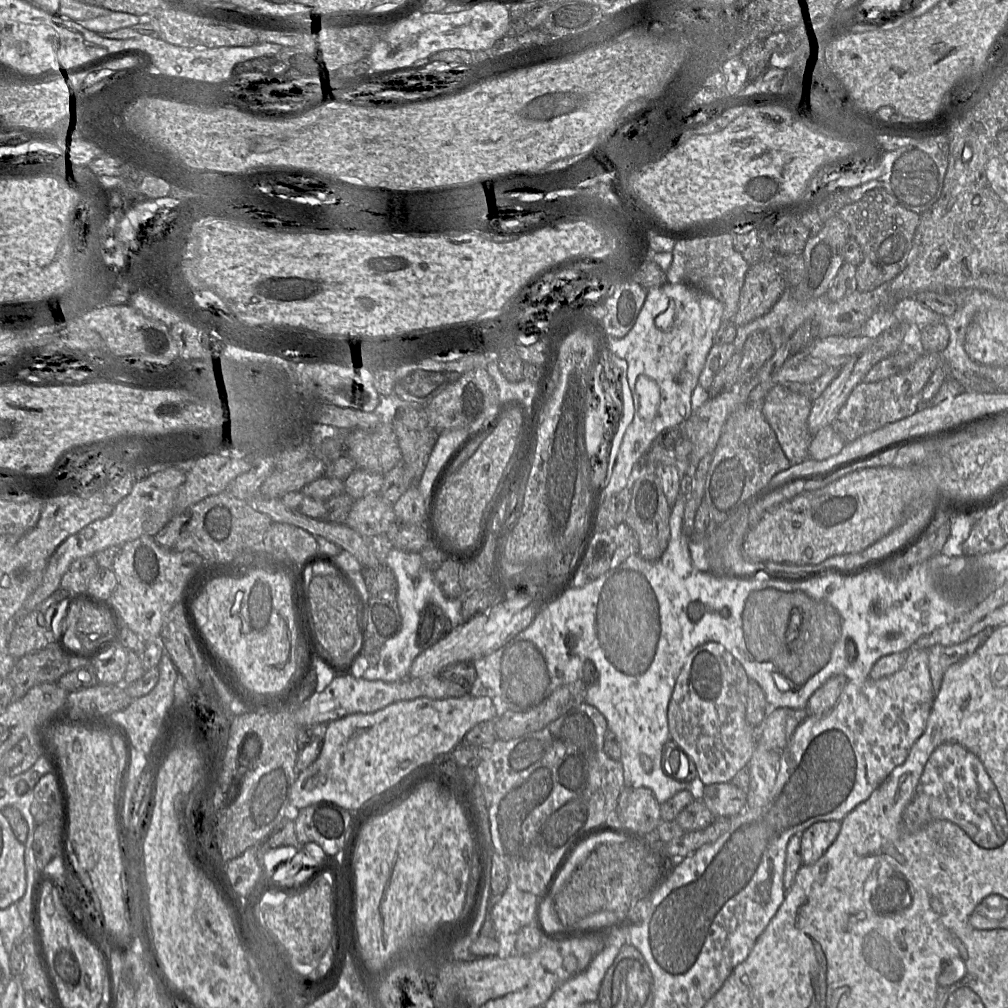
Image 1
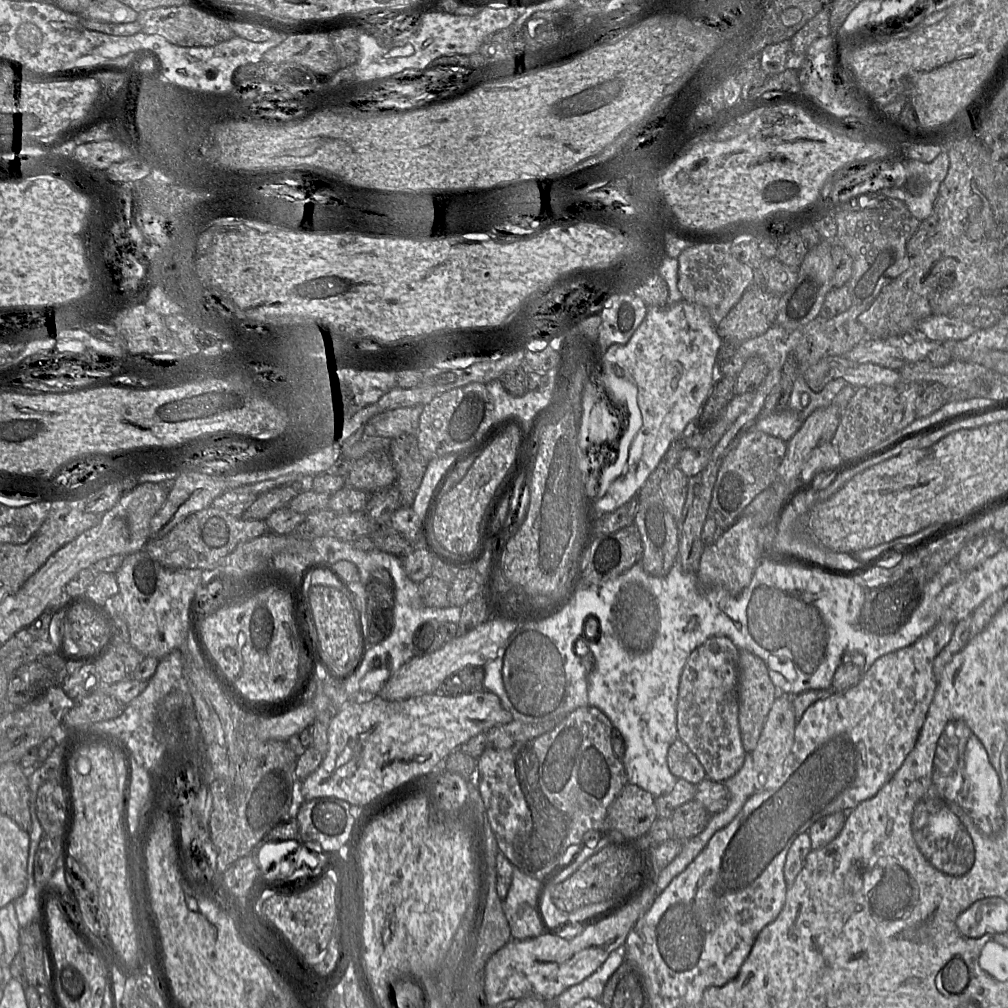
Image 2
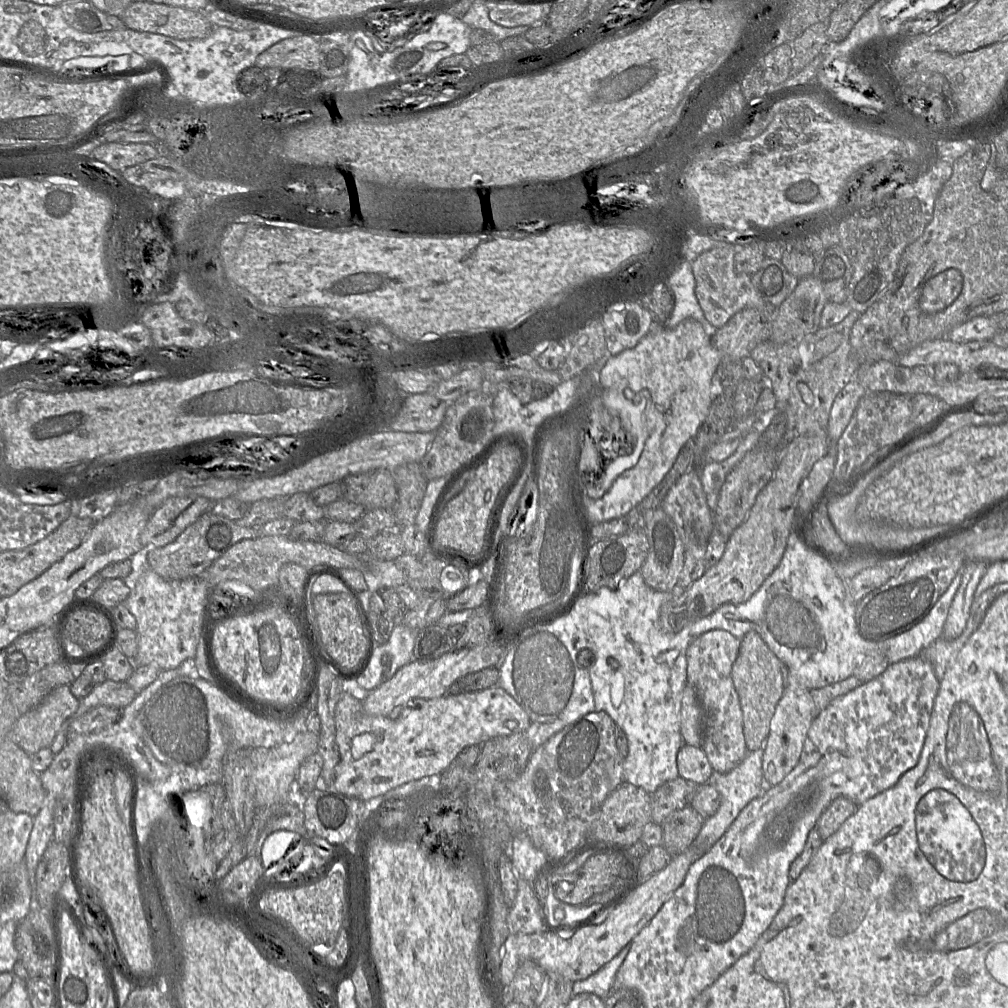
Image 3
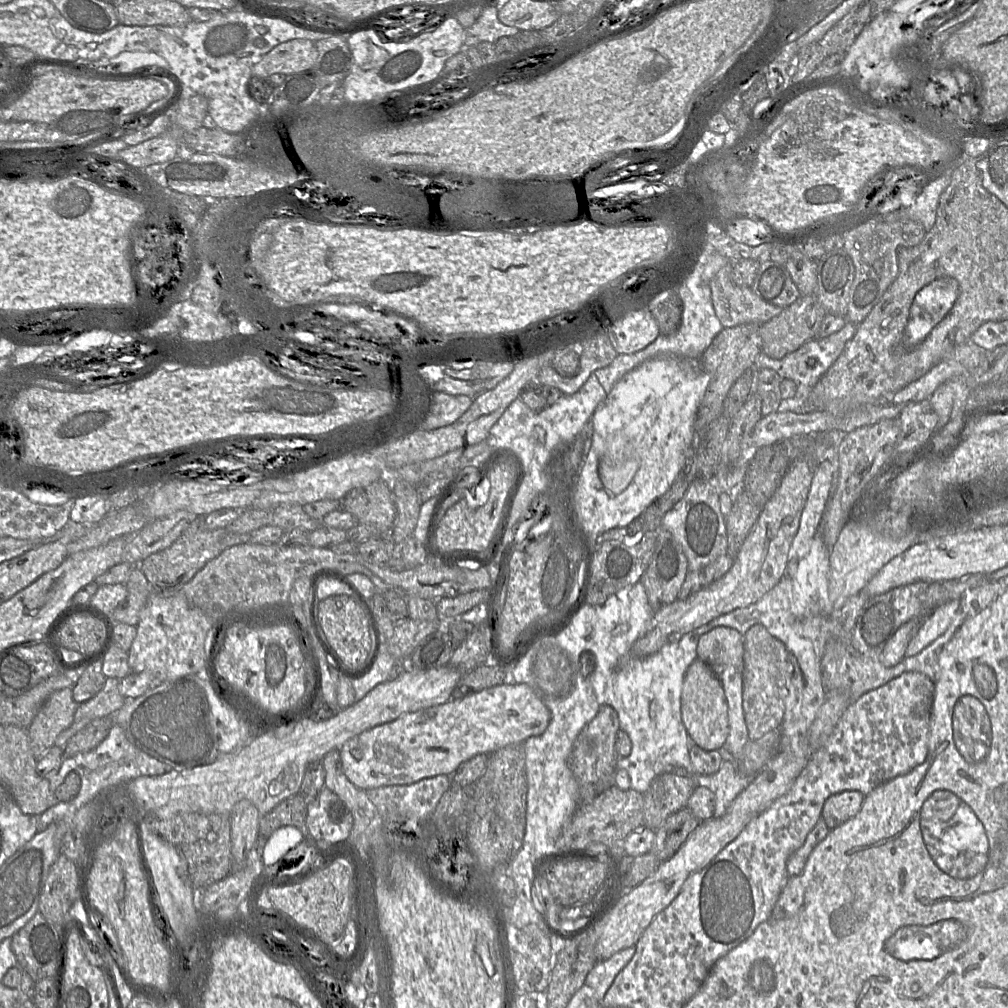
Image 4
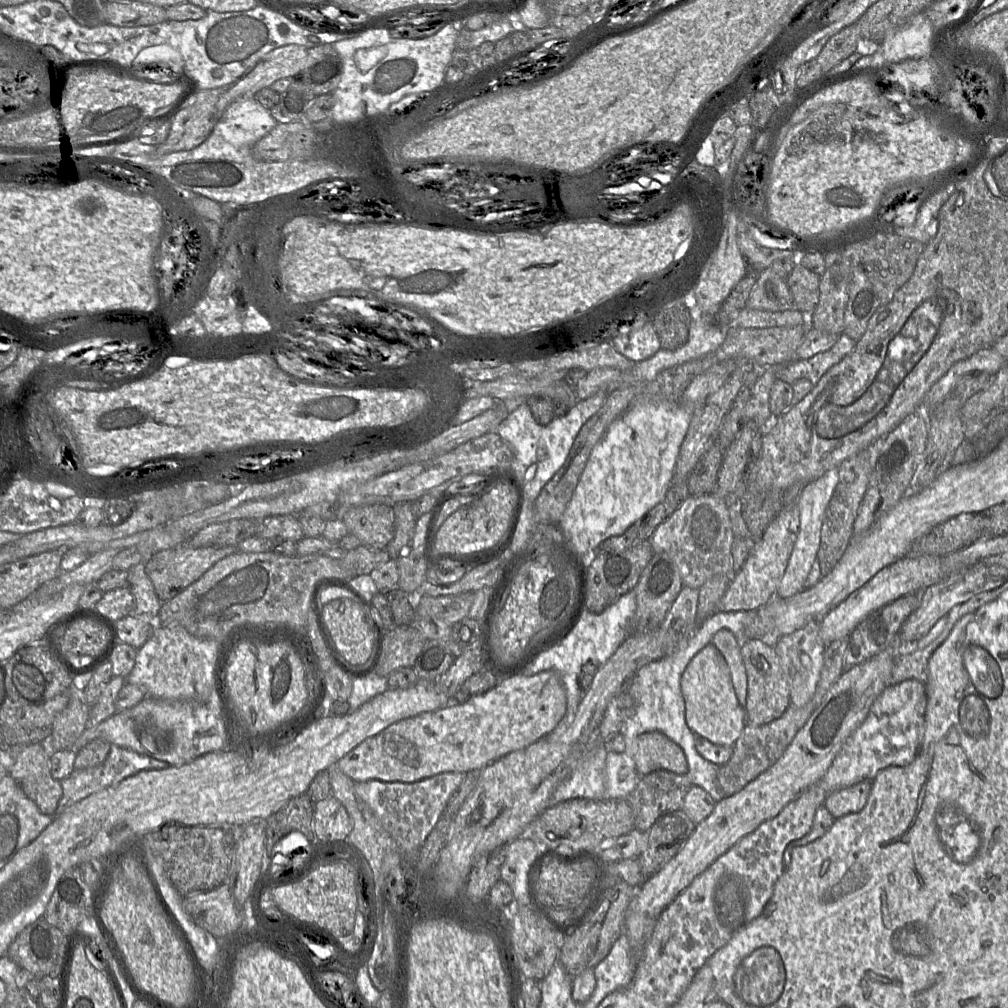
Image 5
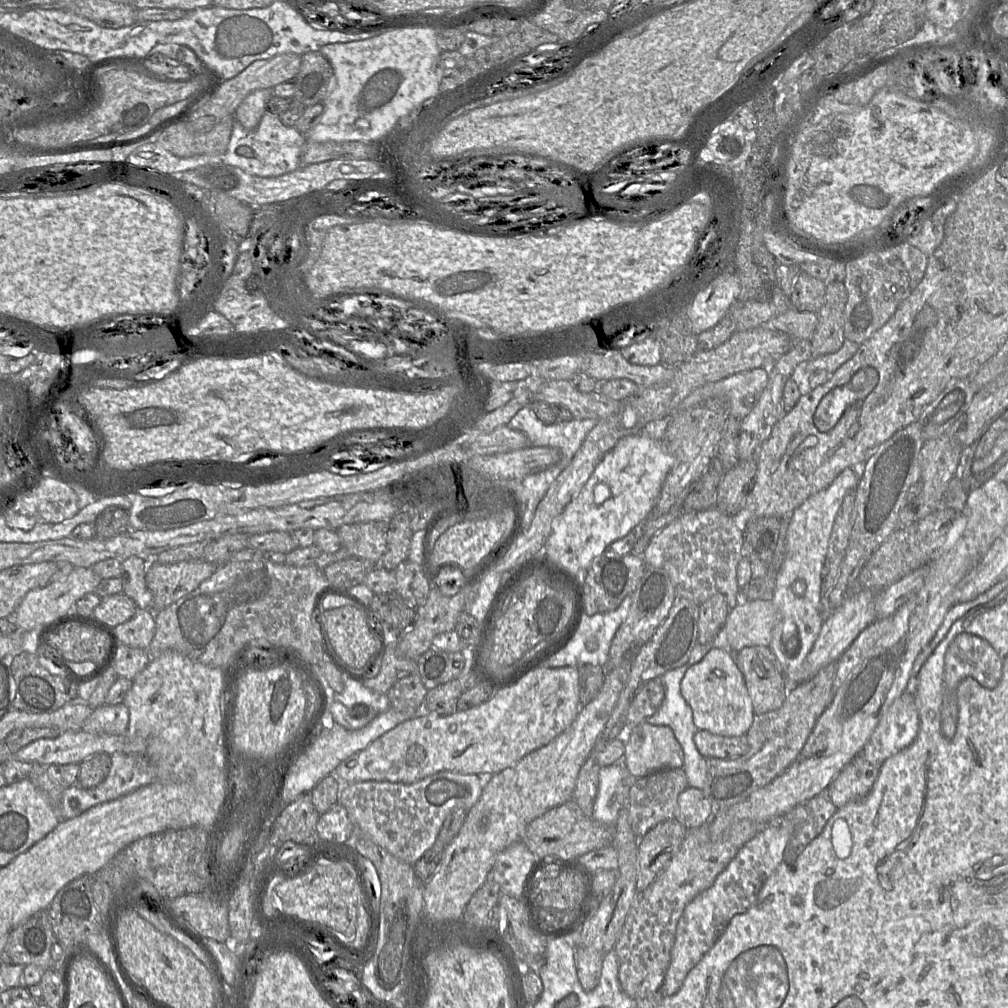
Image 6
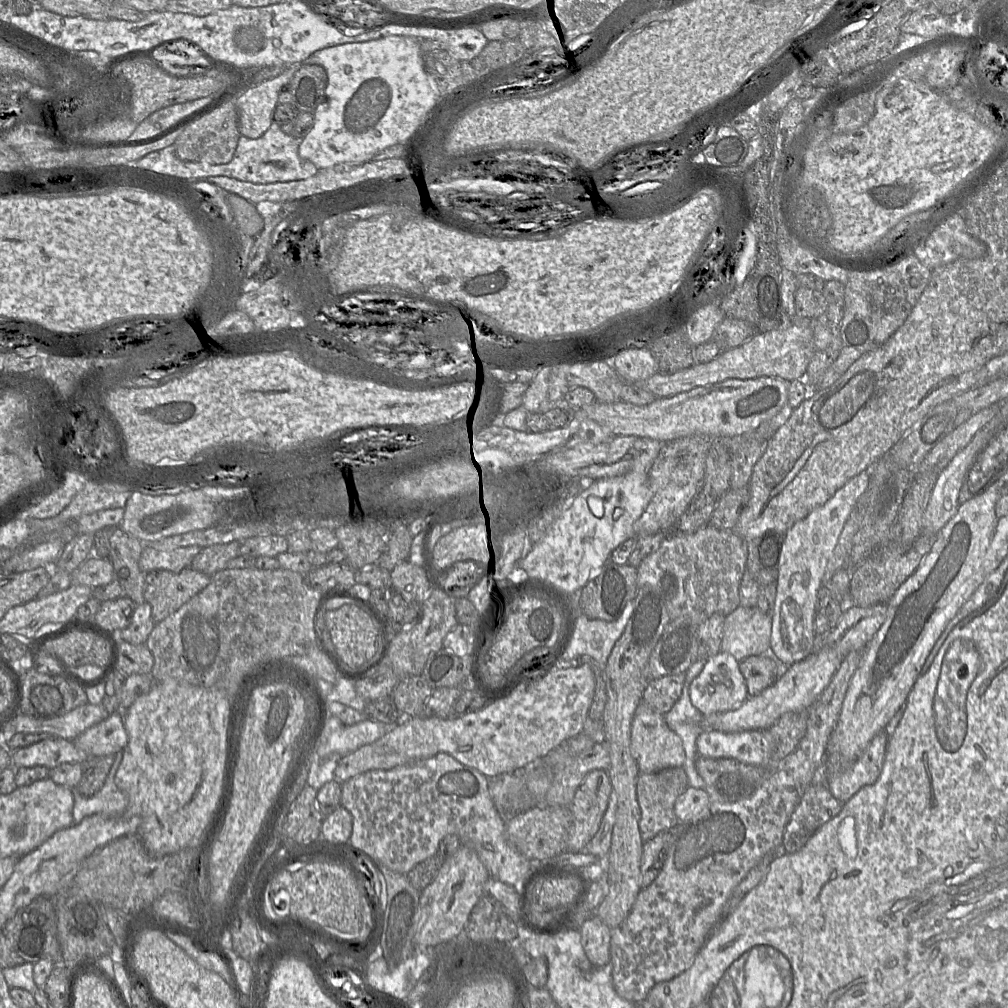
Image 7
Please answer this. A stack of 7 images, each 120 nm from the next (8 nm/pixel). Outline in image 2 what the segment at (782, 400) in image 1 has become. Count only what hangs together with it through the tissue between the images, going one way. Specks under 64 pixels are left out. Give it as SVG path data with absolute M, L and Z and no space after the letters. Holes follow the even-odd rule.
M778 408L769 416L758 420L755 428L786 443L791 440L802 426L803 421L789 408Z

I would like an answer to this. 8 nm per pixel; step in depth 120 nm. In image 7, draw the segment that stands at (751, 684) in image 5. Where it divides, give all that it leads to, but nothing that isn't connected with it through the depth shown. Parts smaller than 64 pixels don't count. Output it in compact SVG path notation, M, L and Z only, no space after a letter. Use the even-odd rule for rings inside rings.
M767 654L752 655L740 661L739 669L747 685L748 697L759 694L773 684L784 667Z

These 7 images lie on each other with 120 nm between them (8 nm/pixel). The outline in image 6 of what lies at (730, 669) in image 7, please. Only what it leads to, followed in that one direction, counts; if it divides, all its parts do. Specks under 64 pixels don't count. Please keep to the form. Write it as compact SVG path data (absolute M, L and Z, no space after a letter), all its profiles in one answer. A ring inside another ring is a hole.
M722 642L712 644L705 656L688 668L681 681L680 690L692 709L693 722L698 730L735 737L745 735L751 727L755 712L744 676L734 655Z

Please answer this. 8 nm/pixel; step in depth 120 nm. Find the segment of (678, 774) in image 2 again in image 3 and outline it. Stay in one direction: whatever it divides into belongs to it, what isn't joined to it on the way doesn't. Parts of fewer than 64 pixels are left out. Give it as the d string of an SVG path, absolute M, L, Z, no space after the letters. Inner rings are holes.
M684 743L677 754L679 777L697 785L706 784L714 774L714 770L701 747Z

